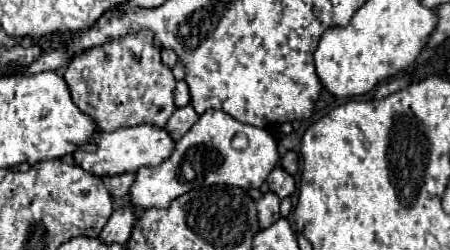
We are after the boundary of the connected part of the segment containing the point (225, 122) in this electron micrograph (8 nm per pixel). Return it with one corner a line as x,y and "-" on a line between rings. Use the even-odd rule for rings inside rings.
207,110
197,124
177,142
173,154
159,166
139,168
135,180
129,188
129,198
137,208
167,208
175,198
193,190
195,186
227,184
239,188
259,188
267,174
275,168
279,160
275,138
263,130
249,124
241,124
223,110
-
237,132
245,132
249,138
249,148
235,150
231,138

